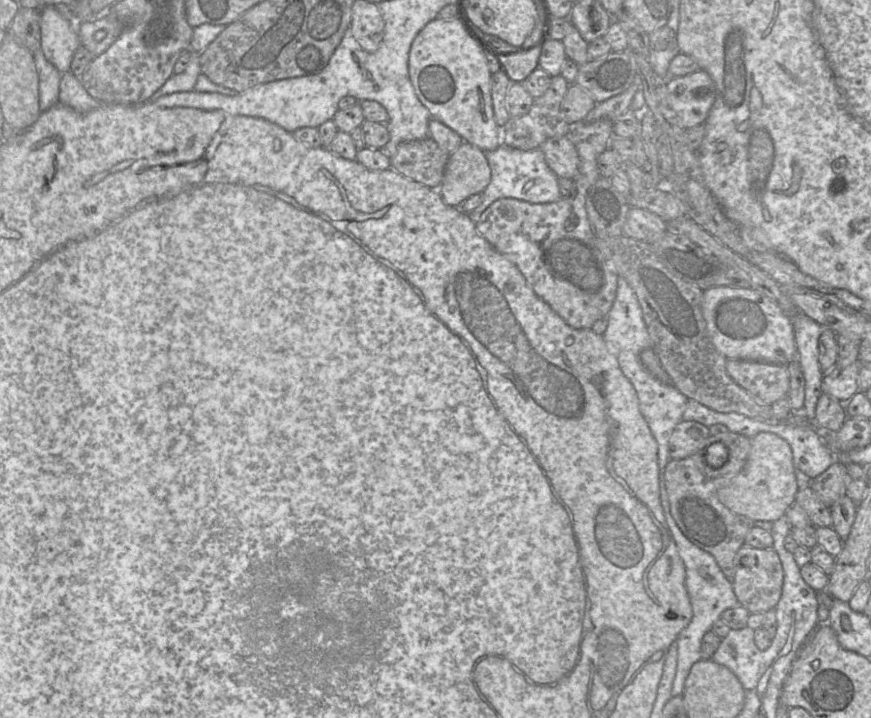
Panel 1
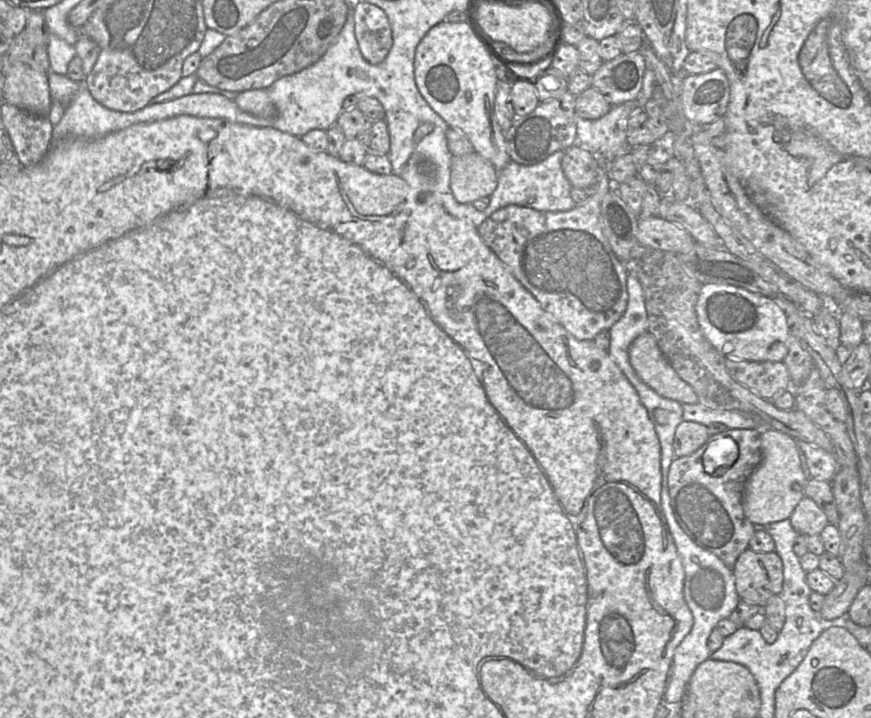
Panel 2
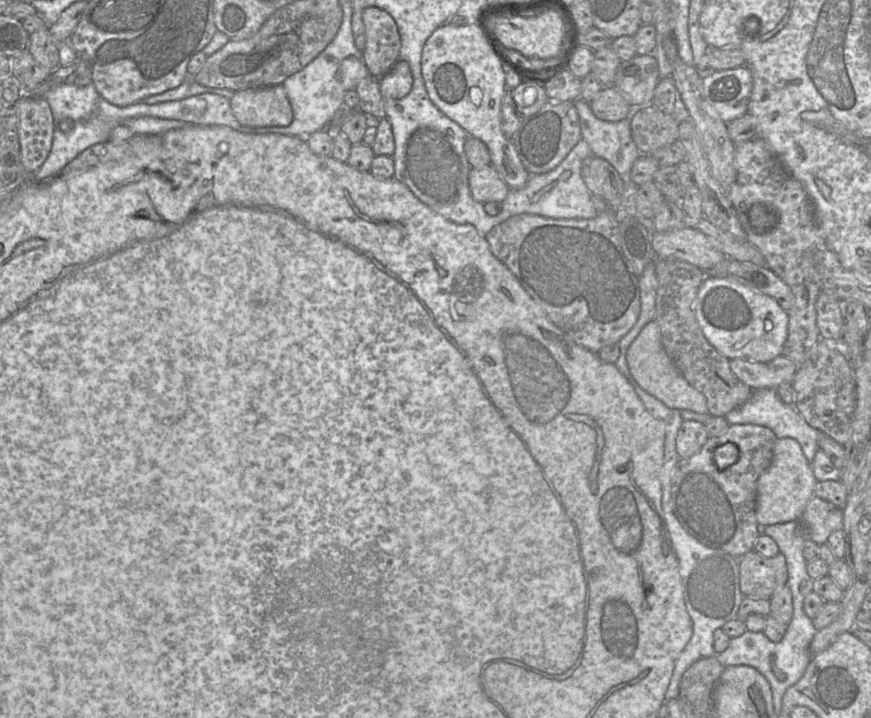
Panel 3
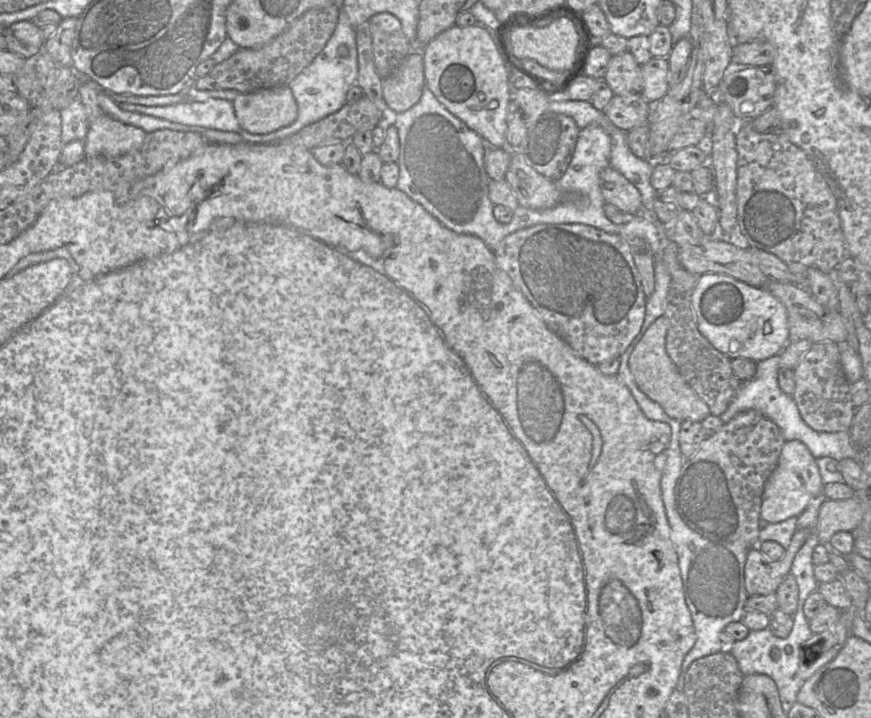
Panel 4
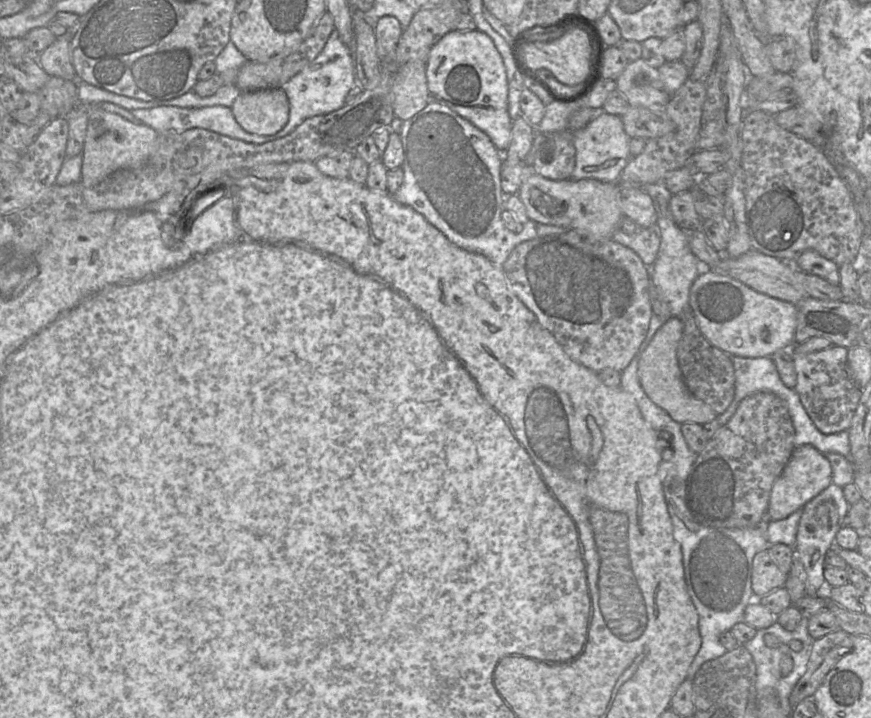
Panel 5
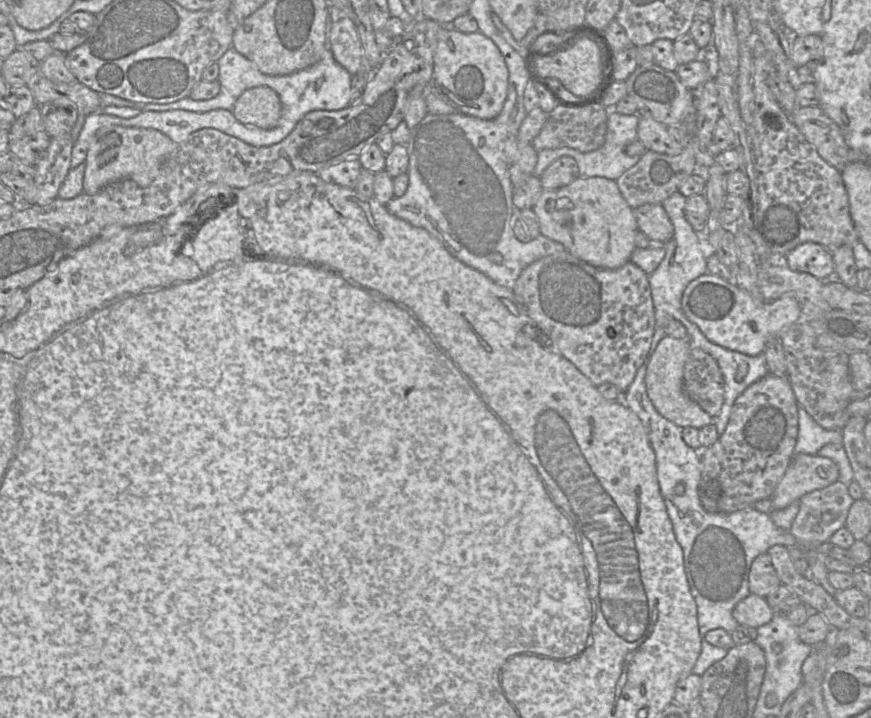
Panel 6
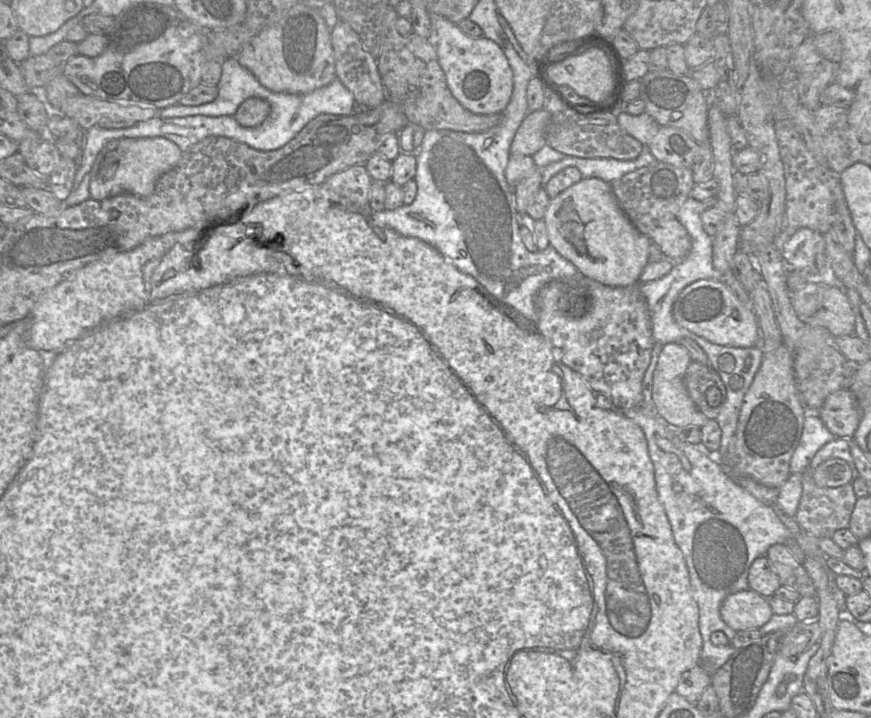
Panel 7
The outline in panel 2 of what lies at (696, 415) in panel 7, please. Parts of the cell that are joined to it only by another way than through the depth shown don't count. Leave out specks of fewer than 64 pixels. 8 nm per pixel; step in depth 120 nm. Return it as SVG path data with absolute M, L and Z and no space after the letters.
M648 330L631 343L628 355L637 376L657 394L681 404L698 403L693 388L679 377Z

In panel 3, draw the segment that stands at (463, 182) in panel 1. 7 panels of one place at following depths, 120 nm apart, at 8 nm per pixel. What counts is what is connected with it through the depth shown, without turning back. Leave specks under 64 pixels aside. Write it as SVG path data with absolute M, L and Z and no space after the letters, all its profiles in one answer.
M493 166L472 168L468 186L472 197L480 203L503 202L510 188Z

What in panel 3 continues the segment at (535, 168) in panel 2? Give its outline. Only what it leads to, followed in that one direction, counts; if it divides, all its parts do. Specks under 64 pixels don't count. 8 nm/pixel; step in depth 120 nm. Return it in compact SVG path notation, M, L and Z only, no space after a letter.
M581 139L553 170L543 174L530 174L525 186L520 189L510 189L502 204L500 224L512 216L519 214L534 214L554 219L590 219L598 215L595 210L591 192L581 176L583 161L593 156L586 141Z

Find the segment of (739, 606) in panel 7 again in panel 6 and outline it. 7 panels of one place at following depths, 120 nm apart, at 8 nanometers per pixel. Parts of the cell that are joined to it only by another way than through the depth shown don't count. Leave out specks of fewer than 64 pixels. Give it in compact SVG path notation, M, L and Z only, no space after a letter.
M750 593L735 605L732 614L740 625L758 628L770 622L775 612L766 598Z

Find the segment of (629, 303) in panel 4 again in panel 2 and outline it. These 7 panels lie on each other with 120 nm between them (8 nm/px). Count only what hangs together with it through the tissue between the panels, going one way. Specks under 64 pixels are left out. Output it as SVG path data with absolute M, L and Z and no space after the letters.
M598 157L599 173L595 183L583 189L589 195L586 202L568 211L538 211L508 205L495 211L477 228L485 244L509 268L514 277L537 299L543 310L578 340L593 340L603 330L609 330L624 314L628 303L627 275L623 262L614 254L604 234L600 205L610 191L608 161Z

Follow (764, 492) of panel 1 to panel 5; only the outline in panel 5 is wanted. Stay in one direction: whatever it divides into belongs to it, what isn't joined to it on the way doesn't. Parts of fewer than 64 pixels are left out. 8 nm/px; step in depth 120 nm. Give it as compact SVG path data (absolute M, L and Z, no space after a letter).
M809 444L795 447L787 465L773 484L767 516L773 521L787 518L792 513L801 510L807 502L821 493L831 483L832 470L824 454Z

